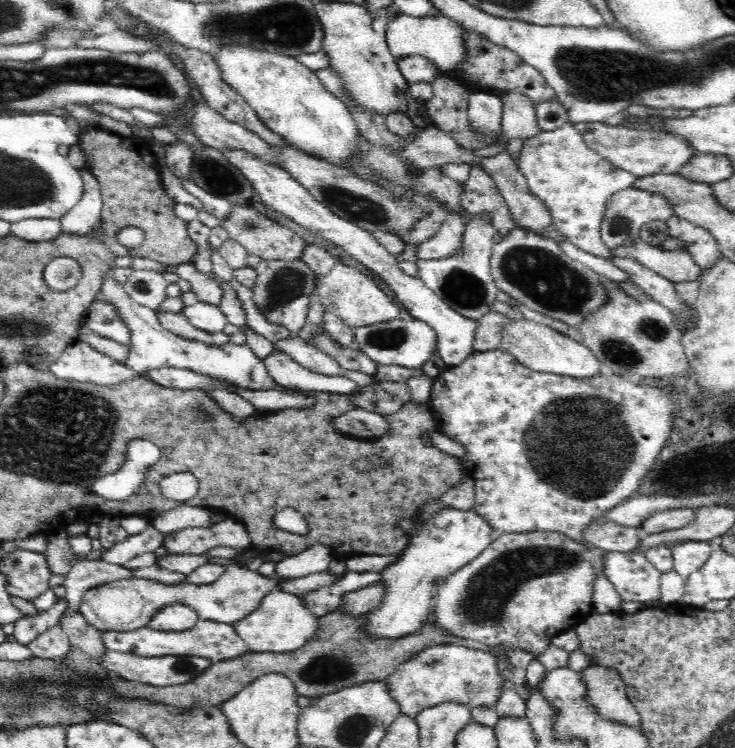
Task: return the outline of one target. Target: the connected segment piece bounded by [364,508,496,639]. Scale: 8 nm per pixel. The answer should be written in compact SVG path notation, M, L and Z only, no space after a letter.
M448 508L434 514L420 530L409 538L398 560L380 572L380 583L384 583L382 604L370 610L364 631L370 637L395 639L406 637L423 627L427 614L434 606L431 590L438 579L448 578L466 564L470 564L485 548L490 546L496 533L490 524L478 517L472 509Z

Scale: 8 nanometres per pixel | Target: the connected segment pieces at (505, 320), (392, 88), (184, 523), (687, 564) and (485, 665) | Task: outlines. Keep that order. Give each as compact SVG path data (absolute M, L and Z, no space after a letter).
M491 311L477 321L477 327L474 332L474 349L486 352L487 350L496 350L500 348L502 340L502 328L510 324L512 319L504 314Z
M317 1L315 11L324 30L322 49L330 58L330 67L342 76L344 87L348 95L356 101L356 105L368 111L376 111L384 117L396 111L402 112L400 111L400 99L396 95L396 84L390 72L379 63L372 51L374 41L376 41L374 37L376 32L368 9L351 2Z
M180 504L176 509L154 517L150 523L161 536L166 536L188 527L207 528L212 525L211 518L211 508Z
M683 541L672 548L673 569L680 576L690 576L700 570L708 560L713 545L709 541Z
M452 643L436 644L422 649L408 662L403 662L384 681L388 683L388 691L398 702L401 712L411 718L446 701L458 701L471 712L480 707L495 709L505 683L496 659L497 655L492 652Z

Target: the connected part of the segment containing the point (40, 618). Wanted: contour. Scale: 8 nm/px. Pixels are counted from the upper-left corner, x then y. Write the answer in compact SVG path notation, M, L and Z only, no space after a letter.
M65 597L58 598L58 602L50 610L42 610L34 614L26 614L14 623L13 635L20 644L28 646L42 632L56 625L67 608Z

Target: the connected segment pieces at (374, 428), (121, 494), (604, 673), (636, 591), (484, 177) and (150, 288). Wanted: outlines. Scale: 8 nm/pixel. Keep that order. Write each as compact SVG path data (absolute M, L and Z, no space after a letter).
M360 408L352 409L344 416L338 416L334 420L334 427L344 434L369 441L381 437L389 429L382 415Z
M130 440L122 466L96 480L89 490L108 500L126 500L135 494L160 457L160 447L150 440Z
M592 665L579 673L587 686L589 701L598 709L598 715L602 715L602 719L632 729L641 727L639 712L623 690L624 684L617 670Z
M622 552L606 553L603 556L603 574L614 584L622 601L645 604L653 600L661 600L661 574L650 561L638 552L624 554Z
M480 162L471 164L468 180L460 195L460 205L470 214L488 214L494 228L503 238L516 228L504 197Z
M133 270L133 274L124 285L126 293L134 302L156 312L169 298L166 286L168 282L164 275L154 270Z

